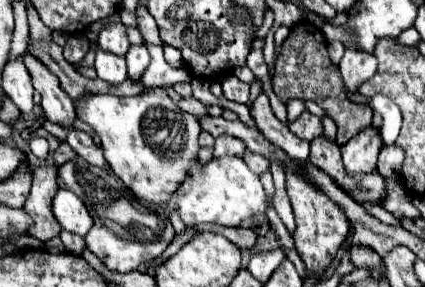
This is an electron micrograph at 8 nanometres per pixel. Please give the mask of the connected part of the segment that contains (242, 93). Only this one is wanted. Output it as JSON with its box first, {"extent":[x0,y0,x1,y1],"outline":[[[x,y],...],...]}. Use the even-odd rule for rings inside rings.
{"extent":[222,74,250,104],"outline":[[[234,74],[226,76],[222,80],[222,90],[224,90],[224,96],[228,100],[236,100],[236,102],[244,102],[248,104],[248,94],[250,94],[250,86],[244,84],[242,80],[238,80]]]}

